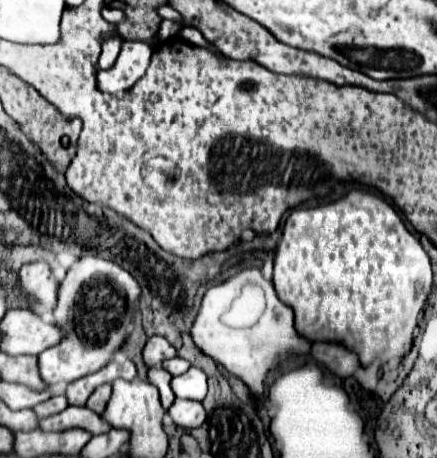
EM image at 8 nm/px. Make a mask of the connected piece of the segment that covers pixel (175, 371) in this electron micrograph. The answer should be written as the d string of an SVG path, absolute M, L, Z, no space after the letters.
M170 358L164 362L164 368L172 374L172 376L178 376L178 374L184 374L188 368L190 368L190 362L188 360L182 360L182 358Z

